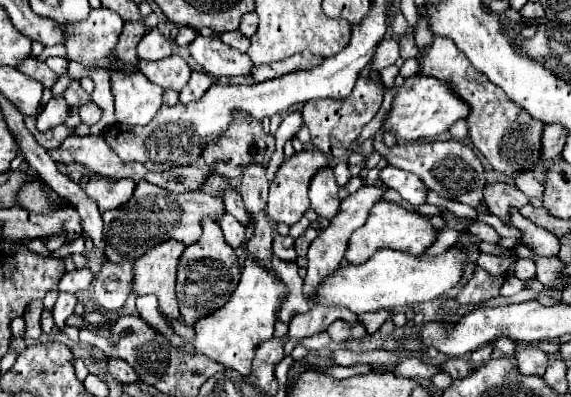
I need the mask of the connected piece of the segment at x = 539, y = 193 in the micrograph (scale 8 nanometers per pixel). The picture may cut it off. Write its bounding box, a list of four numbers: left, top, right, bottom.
[514,170,544,199]

